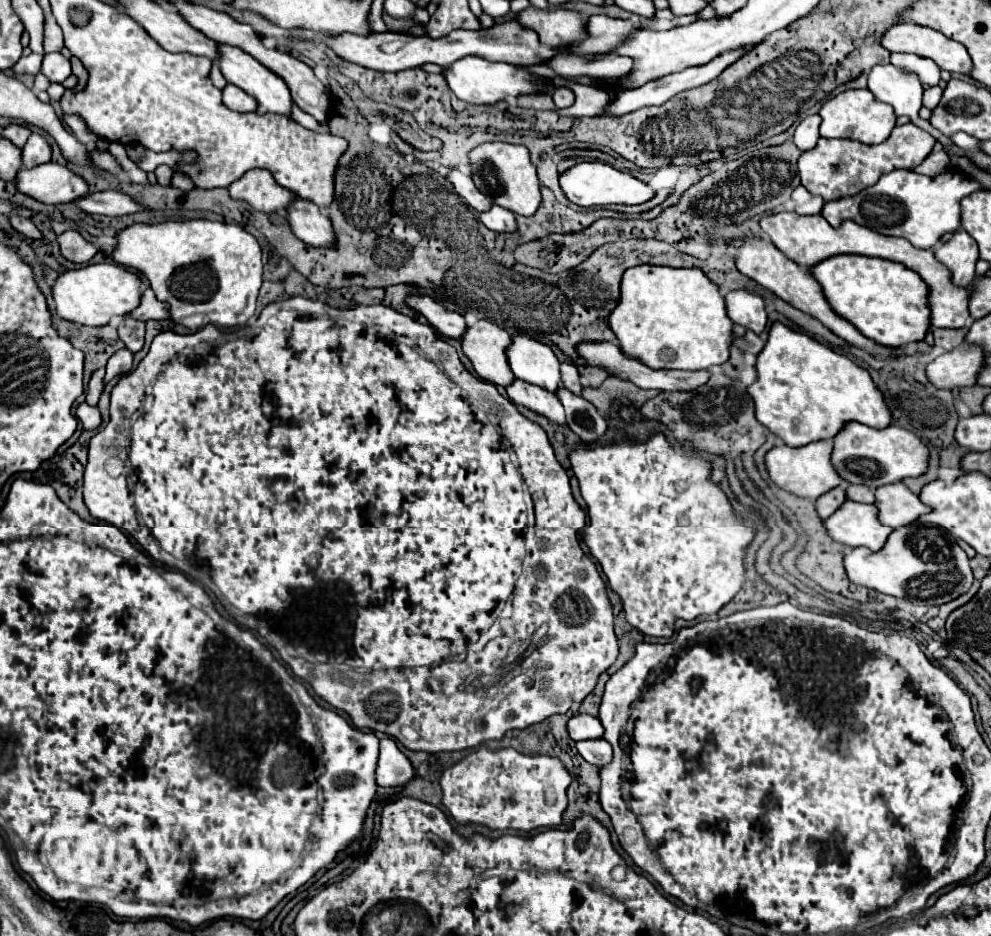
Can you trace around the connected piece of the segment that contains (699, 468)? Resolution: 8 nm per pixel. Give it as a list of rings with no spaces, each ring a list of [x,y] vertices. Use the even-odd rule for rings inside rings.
[[[658,434],[642,444],[620,440],[610,446],[580,446],[570,452],[570,462],[588,506],[590,524],[584,530],[584,542],[600,562],[610,588],[622,598],[626,620],[636,630],[670,638],[676,618],[712,616],[734,598],[742,586],[744,548],[752,540],[754,528],[734,516],[726,494],[708,480],[710,464],[706,460],[684,454]]]

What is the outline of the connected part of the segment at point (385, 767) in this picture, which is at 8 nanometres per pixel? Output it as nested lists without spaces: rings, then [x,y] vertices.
[[[392,738],[380,740],[380,758],[376,768],[376,782],[384,788],[396,788],[404,786],[410,780],[414,780],[414,768],[410,760],[398,750],[396,742]]]

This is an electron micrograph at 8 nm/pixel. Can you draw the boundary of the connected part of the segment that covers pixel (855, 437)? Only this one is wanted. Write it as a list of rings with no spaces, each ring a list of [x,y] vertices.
[[[850,422],[832,438],[834,448],[832,448],[832,466],[836,466],[836,472],[840,478],[844,478],[844,484],[864,484],[872,486],[872,490],[898,482],[908,476],[920,476],[926,472],[928,466],[928,448],[922,444],[918,436],[912,432],[898,428],[898,426],[886,426],[882,430]]]

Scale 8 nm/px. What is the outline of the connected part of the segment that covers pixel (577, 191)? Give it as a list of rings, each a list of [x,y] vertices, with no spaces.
[[[580,162],[558,176],[564,196],[578,206],[606,206],[606,204],[640,204],[654,196],[654,192],[628,172],[620,172],[604,162]]]

